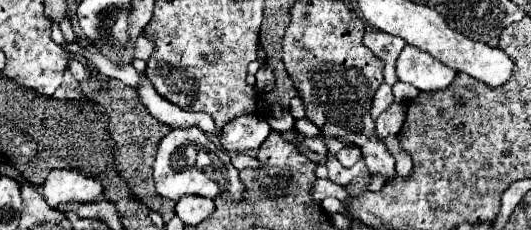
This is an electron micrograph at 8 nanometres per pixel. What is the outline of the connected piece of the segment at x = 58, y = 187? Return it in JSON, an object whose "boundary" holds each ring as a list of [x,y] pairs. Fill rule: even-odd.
{"boundary":[[[52,169],[40,187],[50,207],[70,201],[90,203],[102,195],[102,185],[98,181],[70,169]]]}

